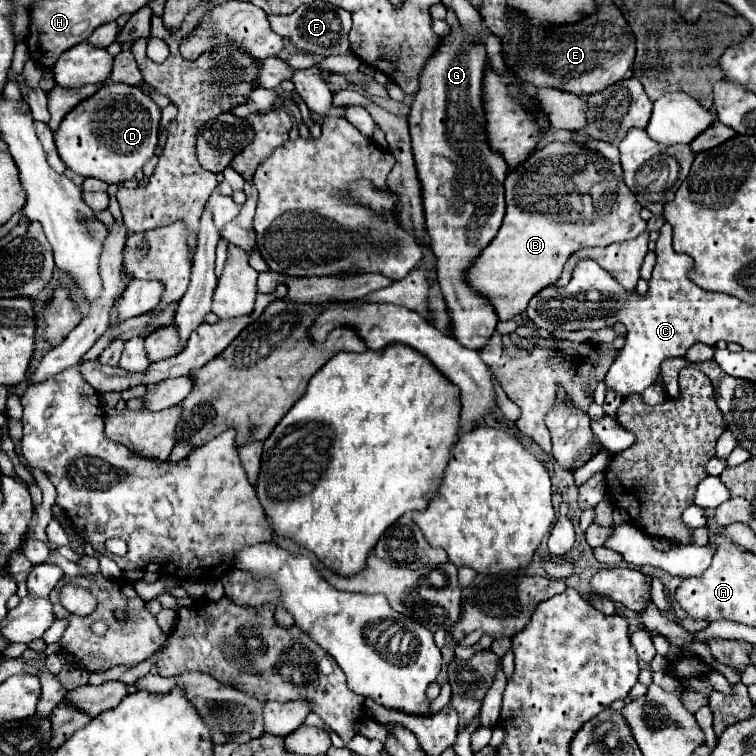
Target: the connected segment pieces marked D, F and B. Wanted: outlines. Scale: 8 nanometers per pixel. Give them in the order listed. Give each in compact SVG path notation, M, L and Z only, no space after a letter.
M107 83L93 97L77 105L55 131L55 143L63 163L81 177L95 177L107 183L133 179L155 155L161 109L141 87Z
M315 1L309 5L301 5L295 13L291 15L269 15L271 21L271 29L275 33L279 33L281 37L289 39L301 53L309 53L309 55L333 55L333 47L337 47L337 39L341 39L345 35L345 51L341 51L339 55L347 55L351 53L351 45L349 45L349 31L351 31L351 15L349 11L333 5L333 3L325 3L325 1Z
M553 141L533 151L521 165L509 169L505 177L505 219L495 241L491 241L465 271L465 283L491 303L499 321L509 321L527 309L527 303L541 289L553 285L565 261L579 247L607 247L617 241L633 239L647 229L647 221L639 217L641 205L623 181L621 165L613 165L585 145Z

